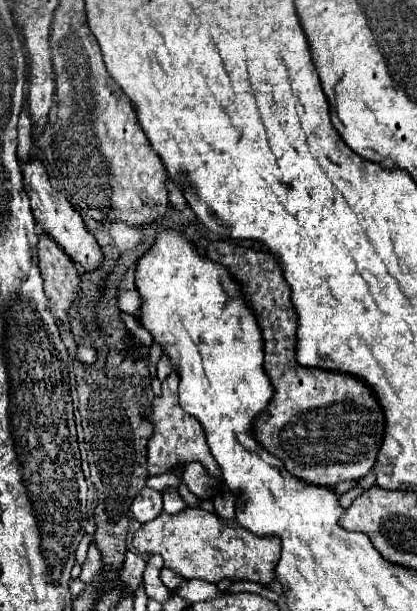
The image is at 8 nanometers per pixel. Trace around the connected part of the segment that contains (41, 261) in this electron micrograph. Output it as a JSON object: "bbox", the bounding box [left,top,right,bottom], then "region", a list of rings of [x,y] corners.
{"bbox":[38,231,80,309],"region":[[[44,231],[38,235],[38,265],[48,295],[48,309],[50,305],[72,305],[78,293],[80,271],[62,247]]]}

